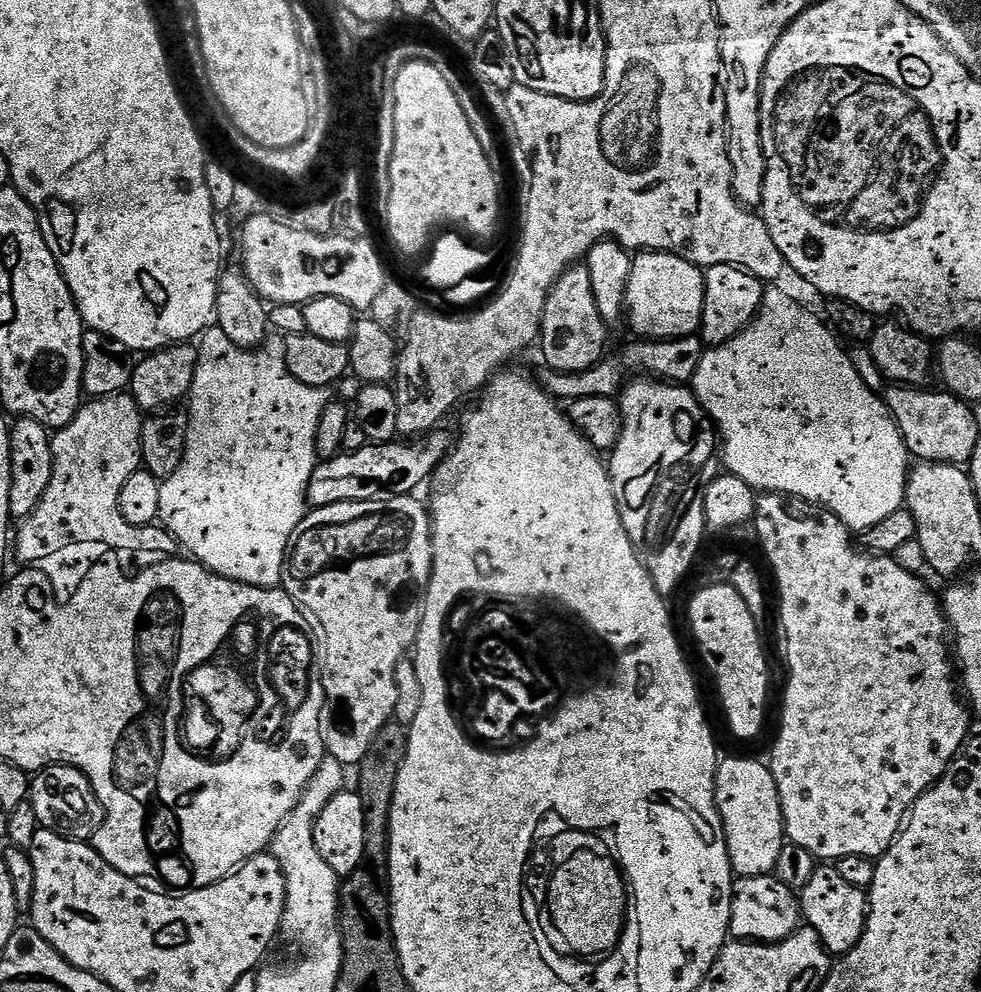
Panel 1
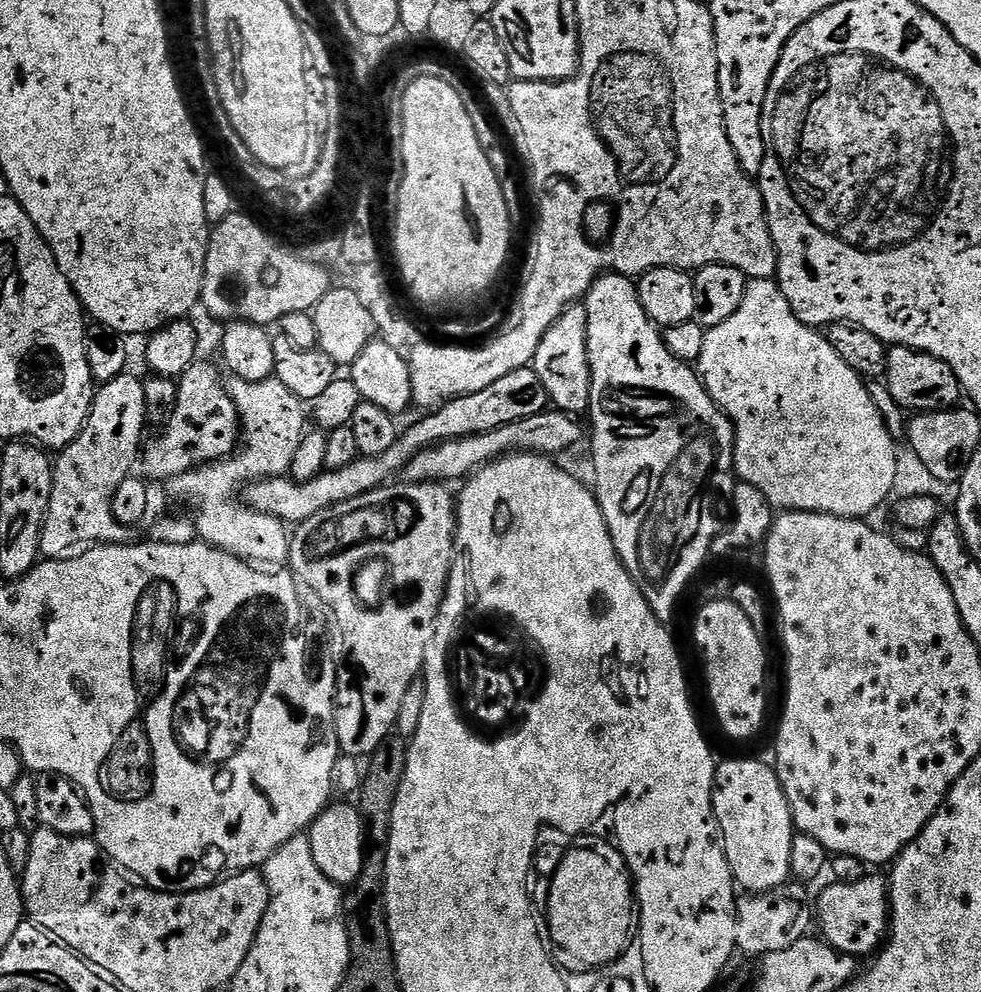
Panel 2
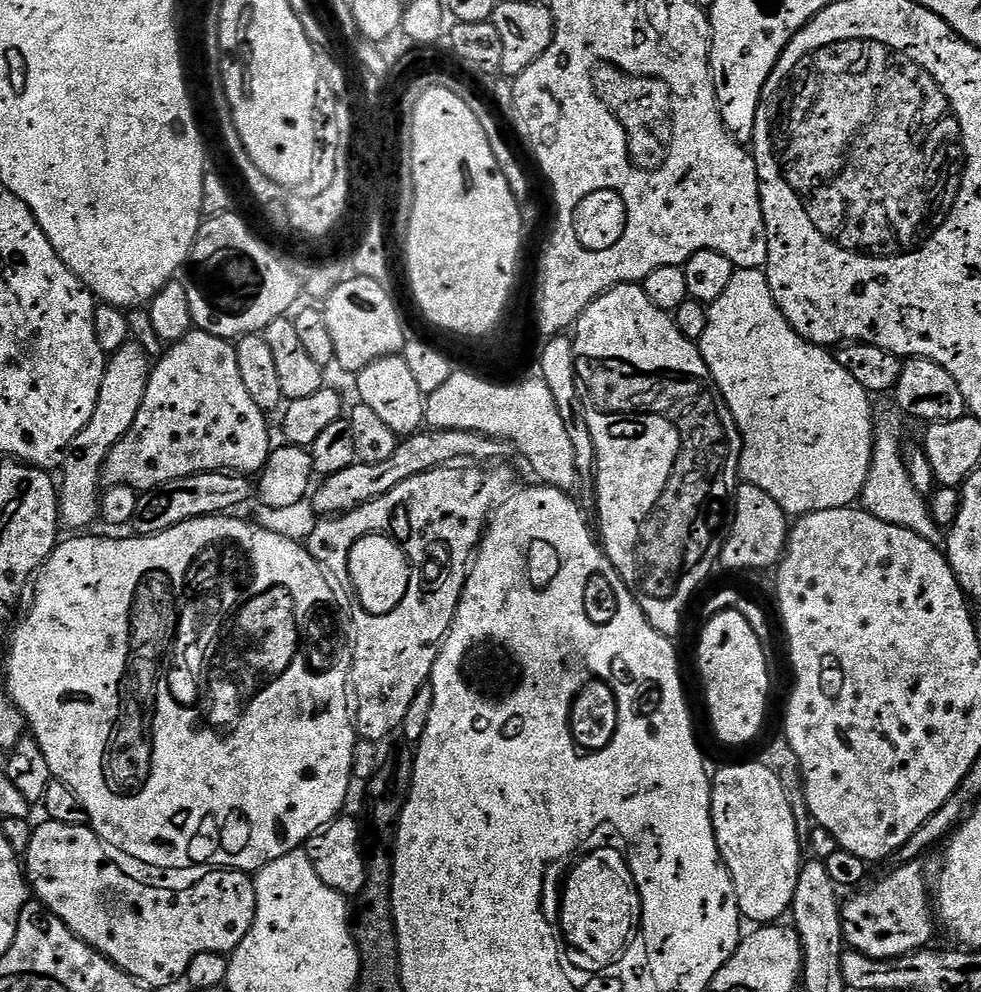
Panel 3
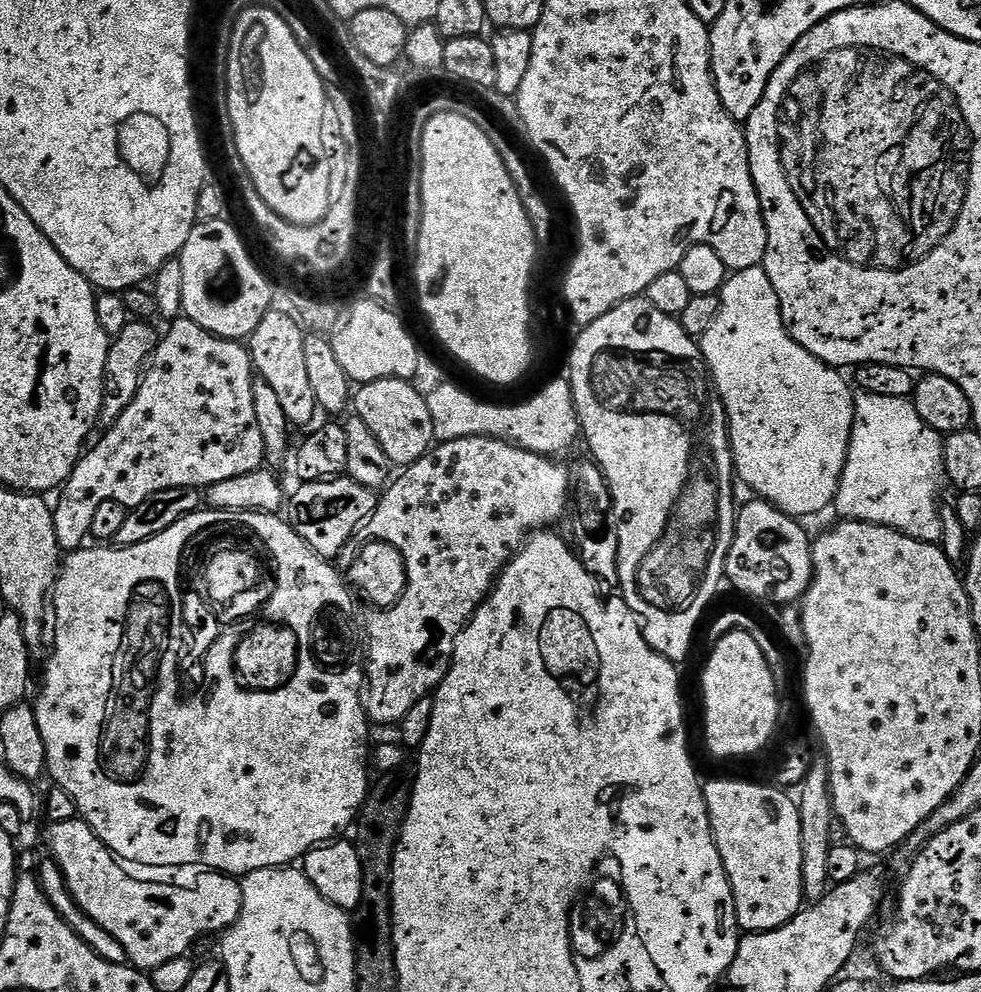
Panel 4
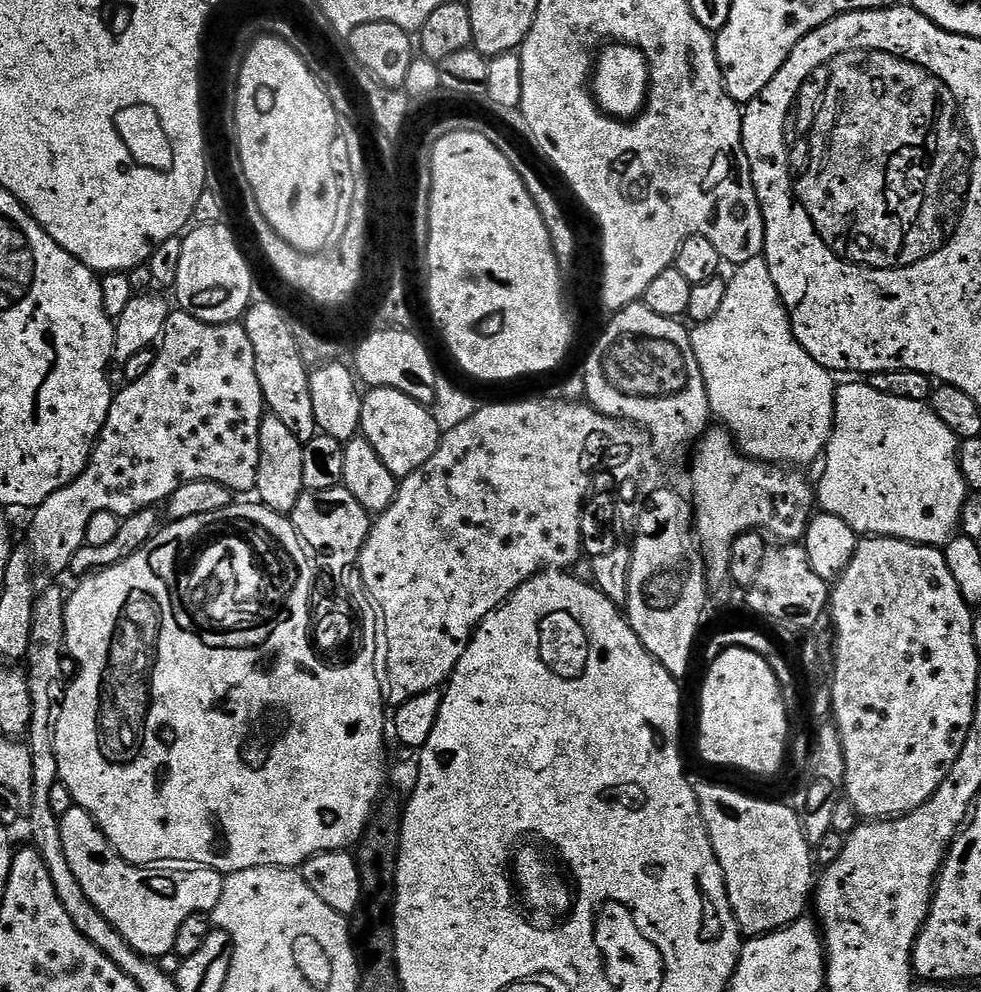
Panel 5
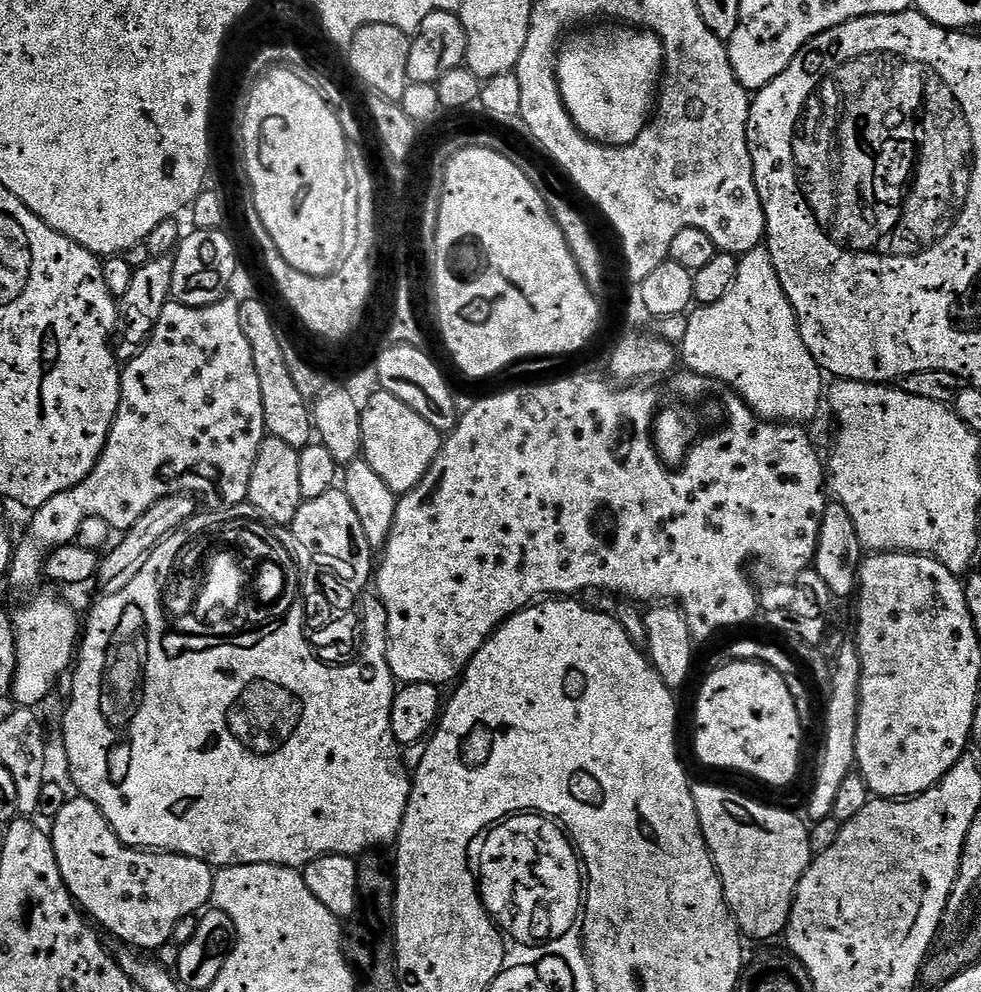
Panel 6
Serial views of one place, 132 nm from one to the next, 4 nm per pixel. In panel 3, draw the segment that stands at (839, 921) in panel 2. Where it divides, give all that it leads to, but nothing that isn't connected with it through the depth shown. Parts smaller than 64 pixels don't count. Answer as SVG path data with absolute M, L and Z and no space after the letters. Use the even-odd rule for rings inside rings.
M904 862L899 866L901 868L896 868L893 870L889 876L884 876L880 881L877 882L873 888L865 887L863 890L857 891L855 893L856 896L853 900L845 899L842 904L842 915L844 918L844 939L846 941L847 947L851 949L853 952L861 952L862 954L866 954L870 958L874 958L875 960L897 960L900 956L909 956L911 952L919 952L921 950L927 949L929 947L928 944L932 940L932 920L934 924L934 900L930 895L930 880L924 877L924 868L923 863L920 862Z

